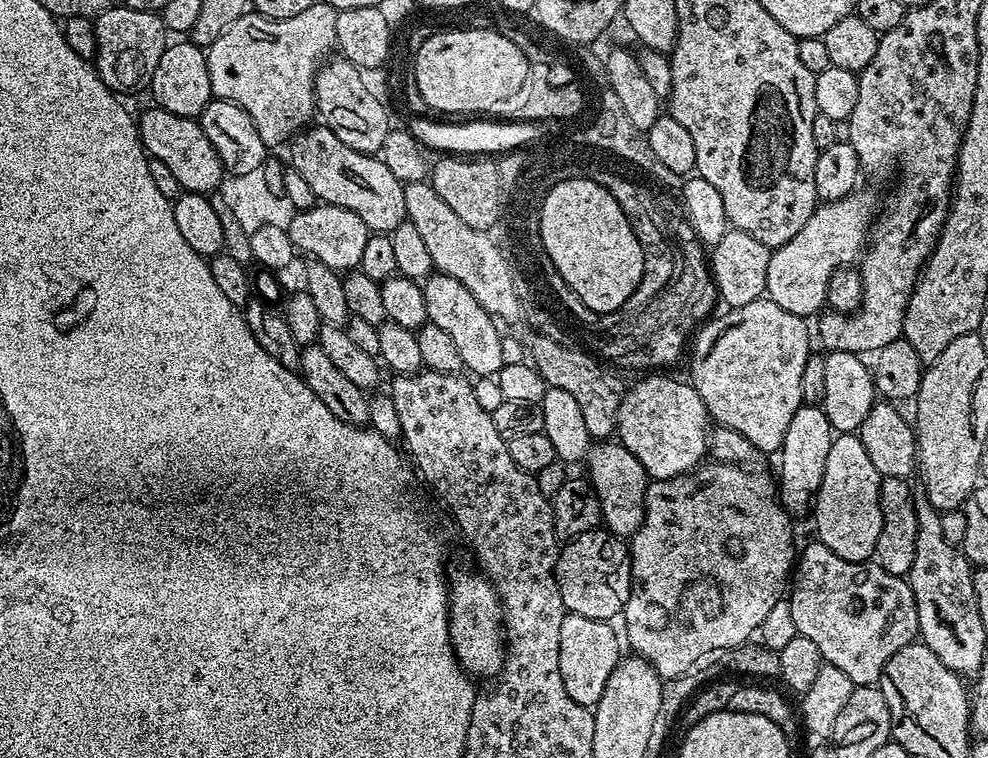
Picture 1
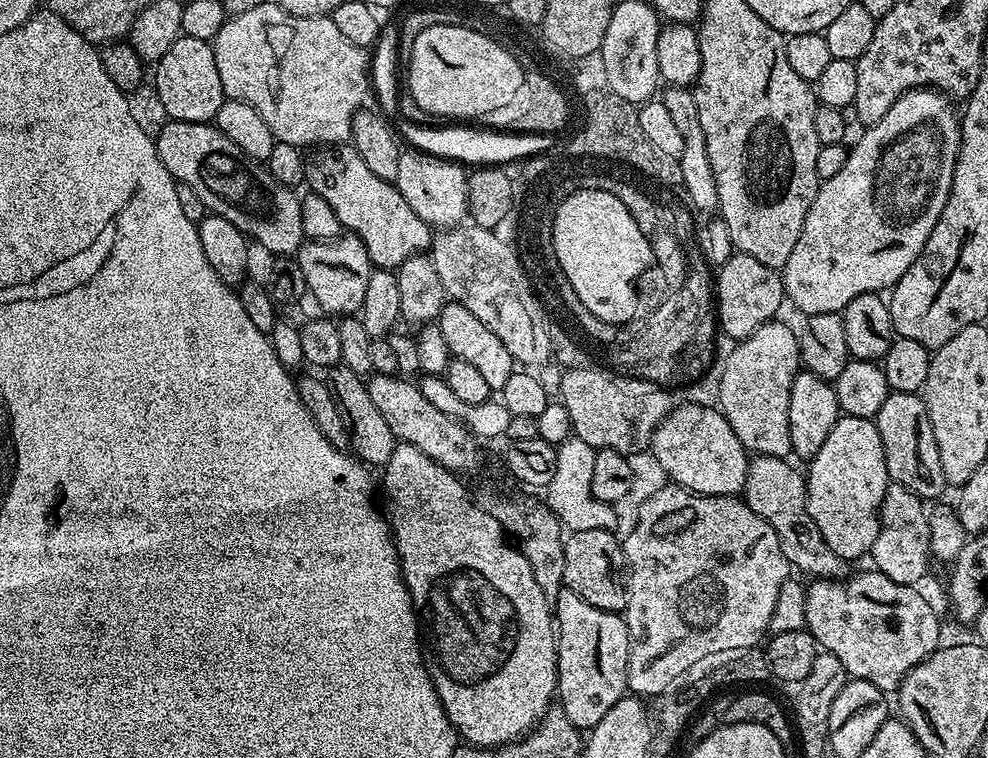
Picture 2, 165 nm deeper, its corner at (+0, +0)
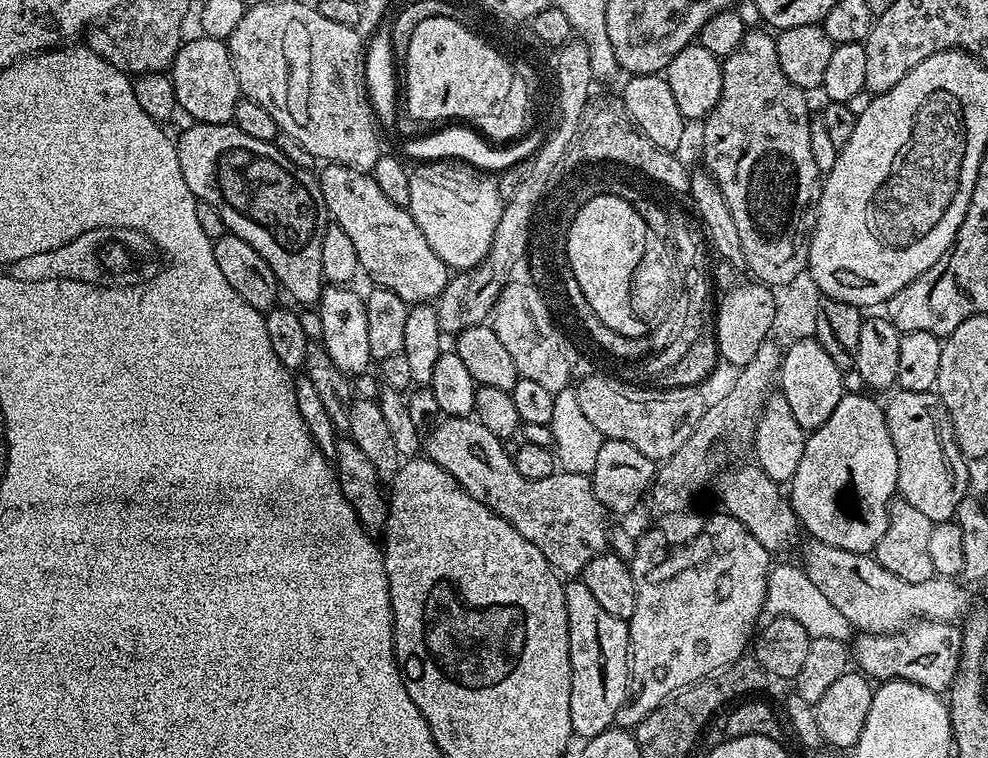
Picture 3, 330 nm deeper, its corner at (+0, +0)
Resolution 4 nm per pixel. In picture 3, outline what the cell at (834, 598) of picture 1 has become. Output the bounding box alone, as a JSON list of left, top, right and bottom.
[855,620,962,694]

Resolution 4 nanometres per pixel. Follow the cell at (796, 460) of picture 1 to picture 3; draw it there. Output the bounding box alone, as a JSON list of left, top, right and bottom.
[778,339,844,430]

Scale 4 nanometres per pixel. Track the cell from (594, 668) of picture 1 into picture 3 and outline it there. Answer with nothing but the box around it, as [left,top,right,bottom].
[564,578,630,738]

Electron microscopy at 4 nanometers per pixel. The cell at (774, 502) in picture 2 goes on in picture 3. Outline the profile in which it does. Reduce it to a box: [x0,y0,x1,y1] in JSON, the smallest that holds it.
[802,539,969,633]

